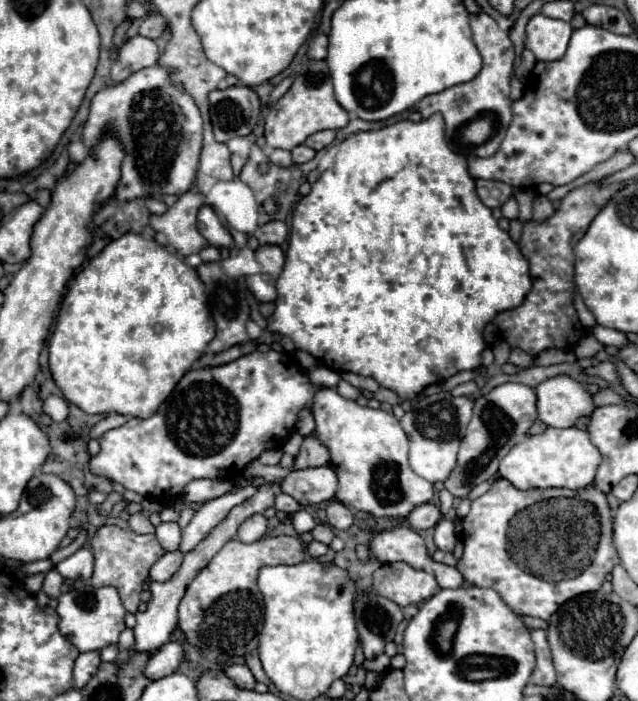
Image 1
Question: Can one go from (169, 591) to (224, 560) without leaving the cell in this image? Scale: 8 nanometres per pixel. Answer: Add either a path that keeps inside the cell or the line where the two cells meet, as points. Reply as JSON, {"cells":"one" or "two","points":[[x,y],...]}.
{"cells":"two","points":[[178,609],[181,599],[185,596],[187,587],[201,572],[201,569],[204,569],[211,562],[211,559],[215,557],[228,541]]}

